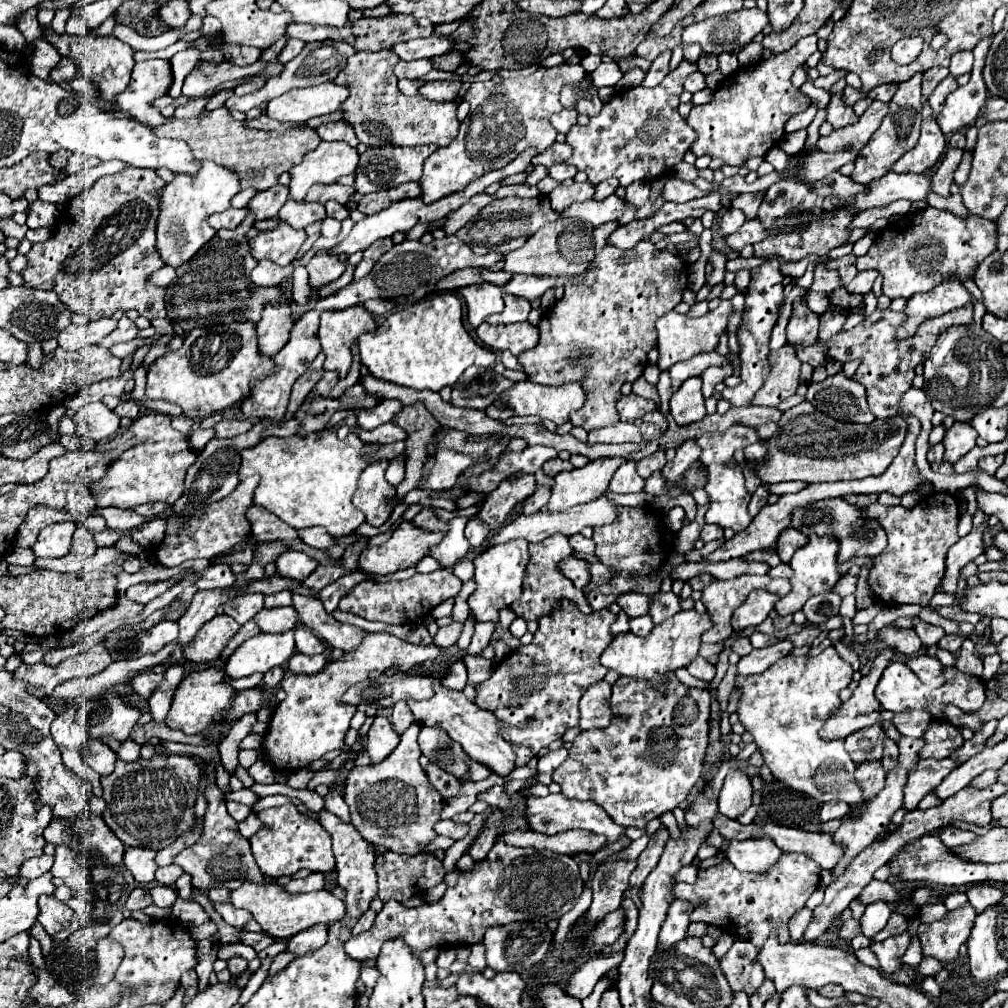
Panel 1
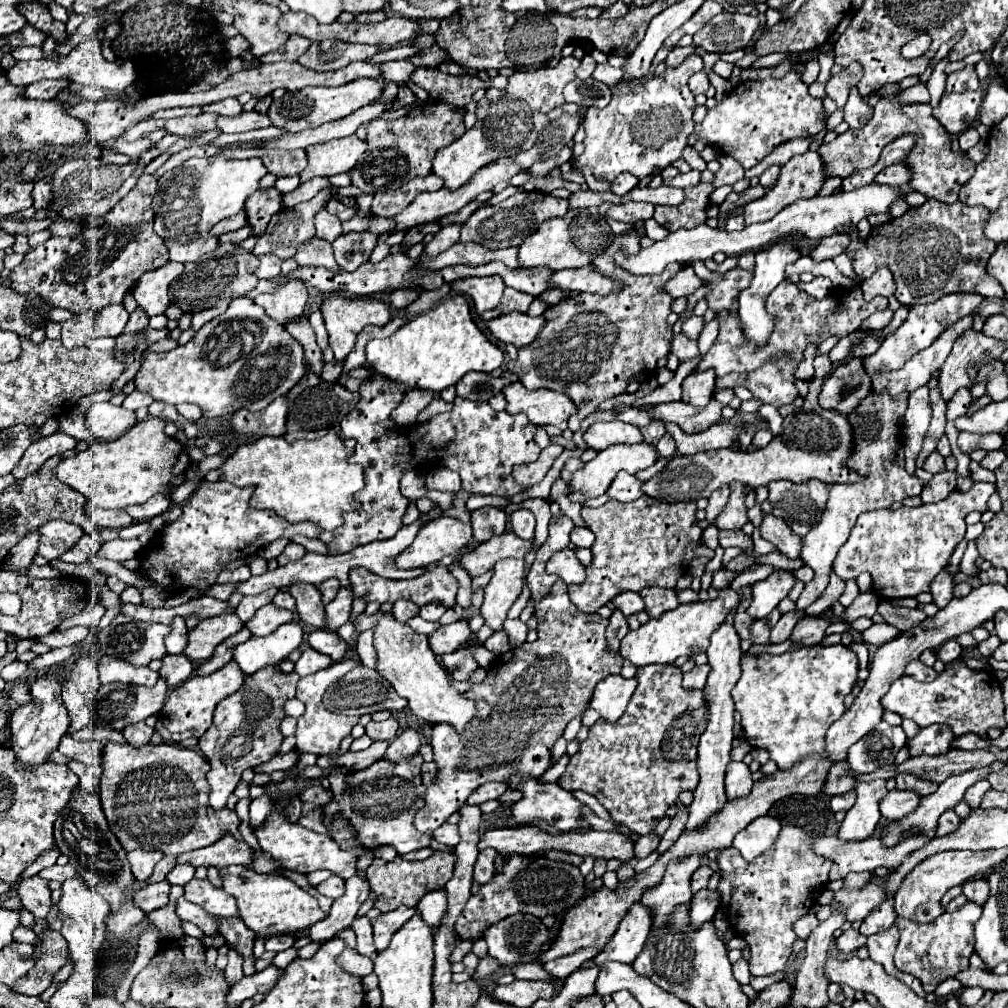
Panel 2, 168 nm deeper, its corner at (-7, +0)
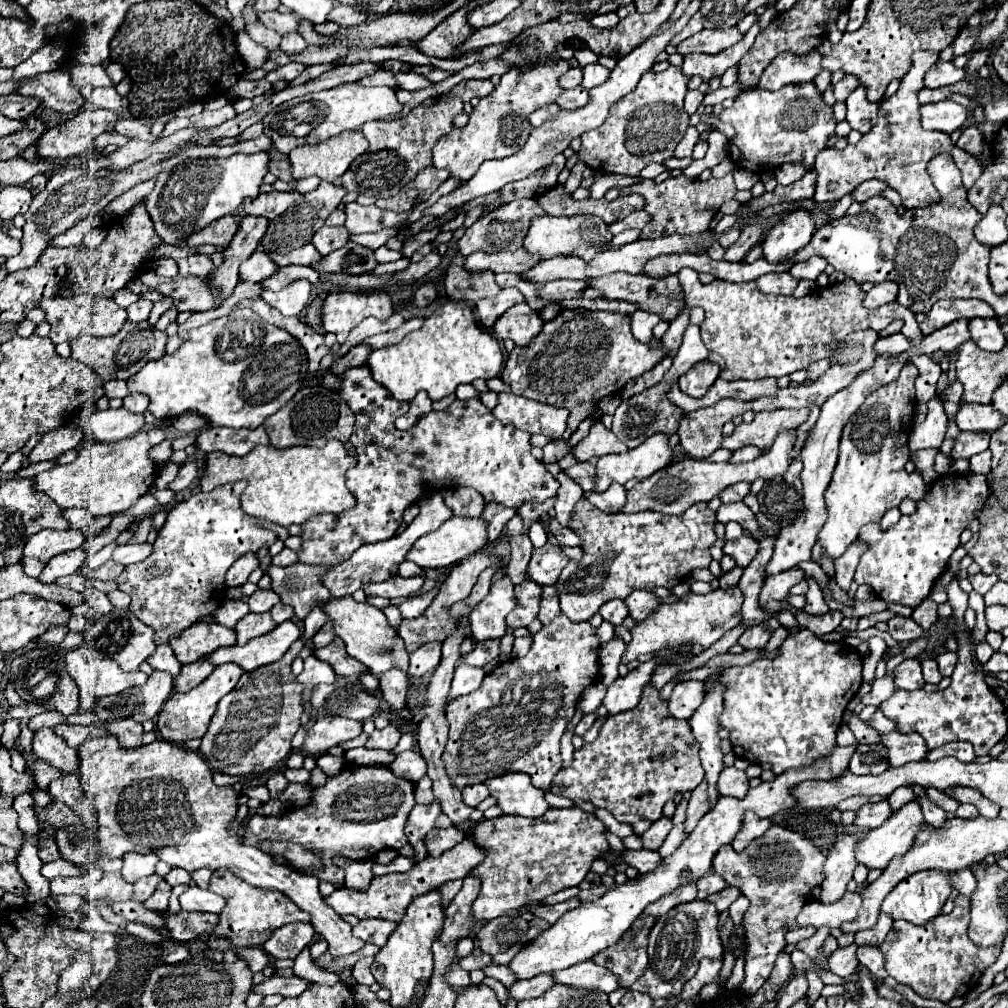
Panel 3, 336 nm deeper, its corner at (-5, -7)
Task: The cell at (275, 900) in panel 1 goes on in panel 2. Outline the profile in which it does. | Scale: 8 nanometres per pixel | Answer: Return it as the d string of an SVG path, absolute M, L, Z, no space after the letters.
M230 867L226 873L222 873L222 887L226 893L236 897L242 921L248 925L248 929L252 929L260 937L268 937L268 935L276 935L276 933L278 935L296 933L296 931L312 927L314 923L318 923L326 917L326 913L318 905L318 899L308 895L304 889L300 889L288 877L258 875L252 869Z

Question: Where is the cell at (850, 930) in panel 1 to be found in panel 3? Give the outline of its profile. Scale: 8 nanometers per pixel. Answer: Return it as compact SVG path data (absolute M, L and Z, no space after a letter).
M856 944L848 946L848 948L838 948L830 958L828 958L828 968L830 972L834 972L836 976L840 978L850 978L858 966L858 960L856 960Z

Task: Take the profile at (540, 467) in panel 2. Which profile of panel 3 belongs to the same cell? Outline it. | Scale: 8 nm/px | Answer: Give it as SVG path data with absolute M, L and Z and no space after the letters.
M558 438L558 440L552 440L552 442L548 442L544 448L544 464L550 464L550 462L558 462L558 460L562 460L572 448L568 446L568 442L566 440L562 440L562 438Z

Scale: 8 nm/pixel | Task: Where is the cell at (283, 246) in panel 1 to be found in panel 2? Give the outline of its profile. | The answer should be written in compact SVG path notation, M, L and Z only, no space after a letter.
M320 191L314 199L306 203L300 203L296 207L284 207L282 211L278 211L270 219L264 235L258 239L252 253L256 257L266 253L274 253L280 259L294 257L298 247L314 237L314 215L326 205L328 199L330 191Z

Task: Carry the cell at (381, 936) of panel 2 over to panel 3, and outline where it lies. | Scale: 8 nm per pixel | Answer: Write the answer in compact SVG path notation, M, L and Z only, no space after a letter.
M360 920L354 928L352 934L364 942L376 944L376 946L384 946L390 932L396 928L396 922L388 922L388 920Z

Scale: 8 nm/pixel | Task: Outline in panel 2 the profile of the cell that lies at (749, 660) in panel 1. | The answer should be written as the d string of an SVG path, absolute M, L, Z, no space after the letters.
M804 617L792 631L790 635L790 643L796 645L818 645L824 637L826 627L830 625L828 619L824 617Z

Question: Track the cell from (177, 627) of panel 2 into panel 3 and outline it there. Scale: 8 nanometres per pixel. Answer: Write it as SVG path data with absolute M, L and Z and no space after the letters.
M224 484L212 492L198 492L192 494L188 500L178 502L164 522L164 526L158 532L158 538L154 542L154 552L138 562L124 568L124 572L116 578L116 584L122 592L126 592L132 602L130 610L140 618L154 632L156 645L166 644L172 634L182 632L184 628L192 626L202 616L208 616L216 610L216 606L222 604L224 598L214 598L216 594L224 592L224 574L226 570L246 552L254 550L258 552L262 546L272 546L278 536L266 528L260 528L256 524L256 518L244 514L240 508L240 494L244 490L244 484Z

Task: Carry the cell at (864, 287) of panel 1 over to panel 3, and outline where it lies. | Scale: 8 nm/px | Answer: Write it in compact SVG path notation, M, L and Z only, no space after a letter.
M880 282L876 284L864 298L864 306L866 308L878 308L882 304L888 304L888 302L894 302L896 300L896 292L898 292L898 286L896 282Z

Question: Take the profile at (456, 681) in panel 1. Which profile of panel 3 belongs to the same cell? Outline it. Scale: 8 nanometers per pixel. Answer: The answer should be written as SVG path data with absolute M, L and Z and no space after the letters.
M484 640L484 642L476 642L474 650L466 654L462 660L470 666L484 666L498 656L500 656L500 640Z

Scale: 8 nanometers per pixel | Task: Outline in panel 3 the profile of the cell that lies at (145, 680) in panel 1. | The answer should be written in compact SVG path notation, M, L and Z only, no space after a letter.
M104 658L98 662L98 684L96 684L96 698L120 694L130 686L142 686L146 682L146 674L140 670L124 672L112 658Z

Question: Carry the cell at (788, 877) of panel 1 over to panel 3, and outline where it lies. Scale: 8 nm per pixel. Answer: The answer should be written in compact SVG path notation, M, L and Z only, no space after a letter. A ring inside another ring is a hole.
M772 824L768 828L768 834L764 838L756 838L744 854L736 854L732 846L722 846L714 860L712 870L718 872L730 886L736 886L744 892L744 896L750 900L750 908L744 914L746 924L746 938L748 938L748 952L746 952L746 976L742 982L742 990L746 994L754 994L770 976L776 956L786 946L784 934L788 930L794 930L796 914L802 910L802 906L810 898L810 890L814 886L820 886L822 882L822 866L826 860L826 852L818 850L810 840L804 836L786 830L778 824ZM786 854L796 854L800 862L792 862L792 868L788 868ZM794 870L794 872L790 872Z

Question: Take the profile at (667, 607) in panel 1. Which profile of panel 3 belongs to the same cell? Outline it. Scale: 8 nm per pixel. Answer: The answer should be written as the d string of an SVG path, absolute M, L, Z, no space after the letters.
M634 590L624 602L628 606L630 616L634 620L638 620L638 622L644 620L644 618L648 618L656 610L656 606L660 604L658 598L652 592L644 592L644 590Z

